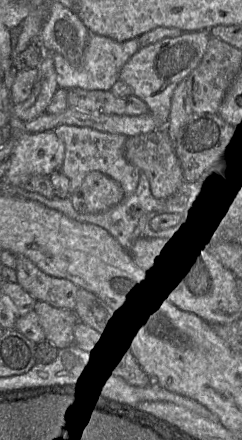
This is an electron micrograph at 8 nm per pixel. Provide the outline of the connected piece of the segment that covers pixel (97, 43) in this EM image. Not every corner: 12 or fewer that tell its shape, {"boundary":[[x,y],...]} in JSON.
{"boundary":[[90,34],[83,62],[52,53],[58,86],[110,90],[139,49]]}

